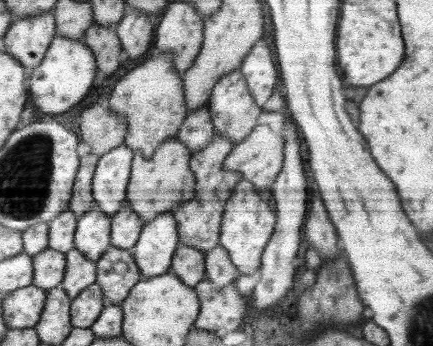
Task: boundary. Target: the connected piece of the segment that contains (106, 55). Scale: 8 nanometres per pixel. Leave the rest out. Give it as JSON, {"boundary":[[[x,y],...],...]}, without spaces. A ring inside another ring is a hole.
{"boundary":[[[93,23],[85,29],[83,42],[95,53],[97,78],[95,84],[101,84],[107,76],[111,76],[119,68],[119,54],[122,42],[115,28]]]}

